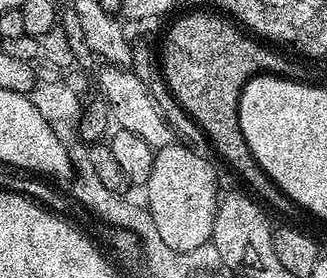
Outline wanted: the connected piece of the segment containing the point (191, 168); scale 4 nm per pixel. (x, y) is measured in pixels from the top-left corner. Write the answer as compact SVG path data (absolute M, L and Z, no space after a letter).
M173 141L159 148L146 184L146 206L153 214L159 236L172 249L187 251L211 240L216 220L216 171L205 156L194 153L183 142Z

